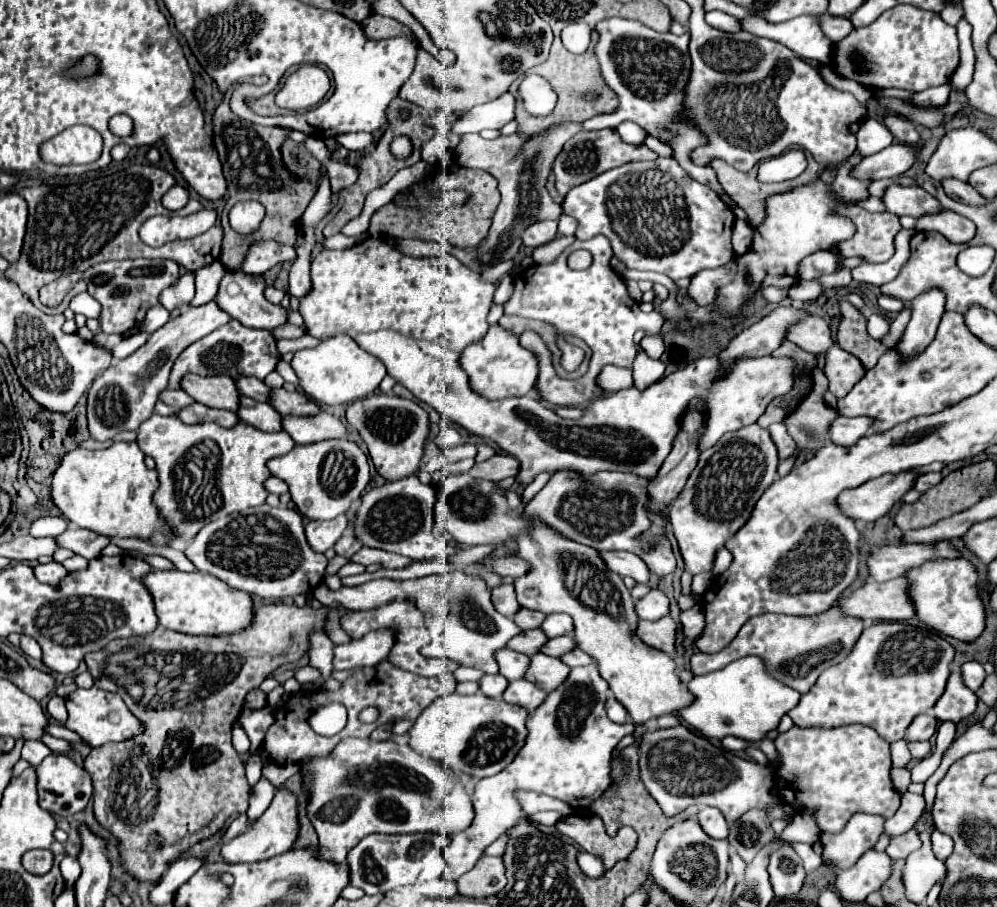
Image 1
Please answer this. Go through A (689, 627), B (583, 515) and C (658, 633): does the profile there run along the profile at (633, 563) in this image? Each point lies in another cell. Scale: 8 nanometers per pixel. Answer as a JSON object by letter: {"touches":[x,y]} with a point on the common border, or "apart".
{"A":"apart","B":{"touches":[632,553]},"C":"apart"}

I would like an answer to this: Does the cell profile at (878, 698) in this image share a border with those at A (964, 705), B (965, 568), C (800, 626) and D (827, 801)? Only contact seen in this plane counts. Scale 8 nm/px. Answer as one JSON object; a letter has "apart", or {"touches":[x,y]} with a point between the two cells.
{"A":{"touches":[943,691]},"B":{"touches":[930,628]},"C":{"touches":[839,661]},"D":{"touches":[846,724]}}

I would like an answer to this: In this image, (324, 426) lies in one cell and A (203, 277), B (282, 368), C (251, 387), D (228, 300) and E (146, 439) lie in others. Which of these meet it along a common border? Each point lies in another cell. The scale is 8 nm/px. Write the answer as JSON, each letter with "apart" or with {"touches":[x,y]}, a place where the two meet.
{"A":"apart","B":"apart","C":"apart","D":"apart","E":{"touches":[289,435]}}

